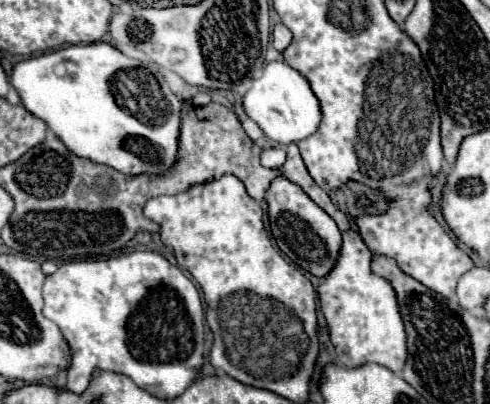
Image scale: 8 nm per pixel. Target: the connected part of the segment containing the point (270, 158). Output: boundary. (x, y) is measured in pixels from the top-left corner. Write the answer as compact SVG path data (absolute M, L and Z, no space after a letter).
M271 147L271 149L263 149L263 153L261 153L261 165L267 167L267 169L277 171L277 169L281 169L285 165L285 161L287 161L287 155L285 155L283 149Z

